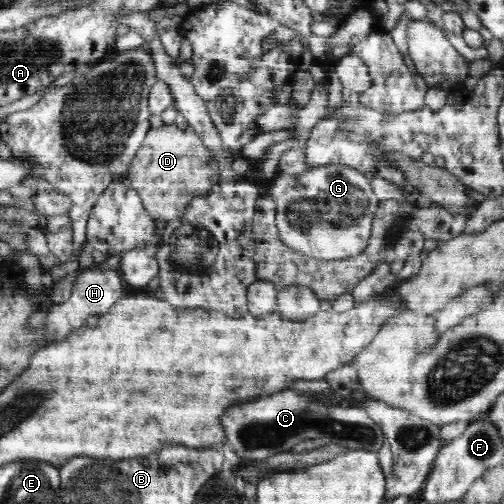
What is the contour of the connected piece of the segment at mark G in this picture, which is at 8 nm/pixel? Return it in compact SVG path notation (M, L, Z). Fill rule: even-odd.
M343 163L314 165L312 170L292 175L279 172L272 180L274 186L266 188L266 194L274 199L277 207L276 228L284 244L295 251L318 260L340 260L359 255L371 238L372 224L376 211L380 208L380 200L372 192L368 180L362 176L362 170L352 168Z

